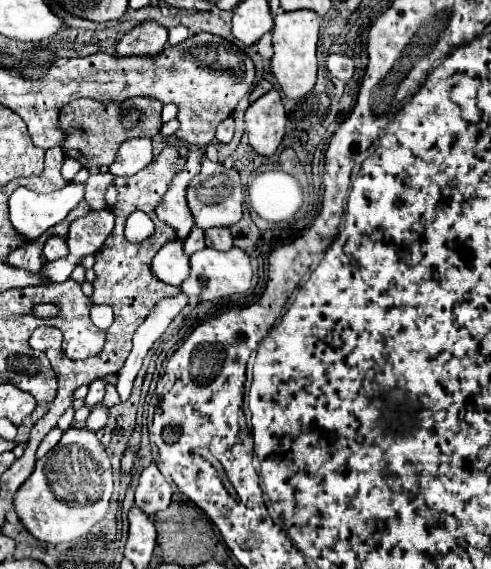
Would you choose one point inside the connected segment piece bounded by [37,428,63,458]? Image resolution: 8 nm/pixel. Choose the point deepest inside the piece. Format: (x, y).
(54, 436)

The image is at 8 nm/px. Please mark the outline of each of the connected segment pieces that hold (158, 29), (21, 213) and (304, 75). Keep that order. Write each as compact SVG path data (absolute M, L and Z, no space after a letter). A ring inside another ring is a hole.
M145 22L123 36L117 44L117 56L157 56L167 46L167 28L157 22Z
M69 182L65 188L61 188L57 192L51 192L51 194L37 194L37 192L33 192L33 190L25 188L25 186L17 188L9 198L11 224L15 226L17 232L27 236L29 240L37 240L49 228L63 222L67 218L67 214L83 200L83 196L85 196L85 184L75 184L75 182Z
M295 10L295 12L281 12L275 16L273 26L273 58L271 70L287 98L299 100L309 94L317 80L317 42L319 42L319 28L321 16L311 10Z

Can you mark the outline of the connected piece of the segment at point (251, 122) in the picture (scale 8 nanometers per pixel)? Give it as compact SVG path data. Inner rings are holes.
M277 90L263 94L245 112L245 128L251 148L261 156L273 156L285 134L285 110Z

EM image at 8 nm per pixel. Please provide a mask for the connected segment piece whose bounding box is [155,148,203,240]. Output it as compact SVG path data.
M201 148L189 150L185 168L175 174L175 180L171 182L171 188L167 190L167 196L163 196L163 200L155 208L157 218L161 222L169 224L171 228L175 228L179 240L187 238L187 234L195 226L193 216L191 216L191 212L187 208L185 194L187 194L187 182L191 182L195 178L195 174L199 174L201 158L203 158L203 150Z

